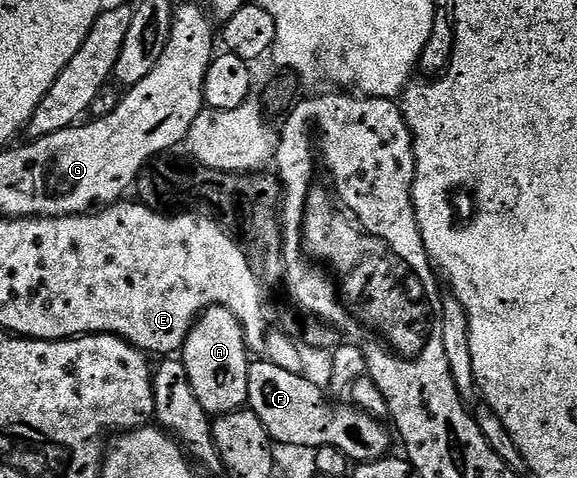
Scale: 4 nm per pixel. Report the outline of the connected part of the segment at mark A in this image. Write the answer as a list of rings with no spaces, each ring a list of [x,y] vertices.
[[[209,306],[191,328],[179,351],[191,388],[206,414],[220,416],[242,409],[249,401],[251,351],[245,345],[241,321],[225,306]]]

